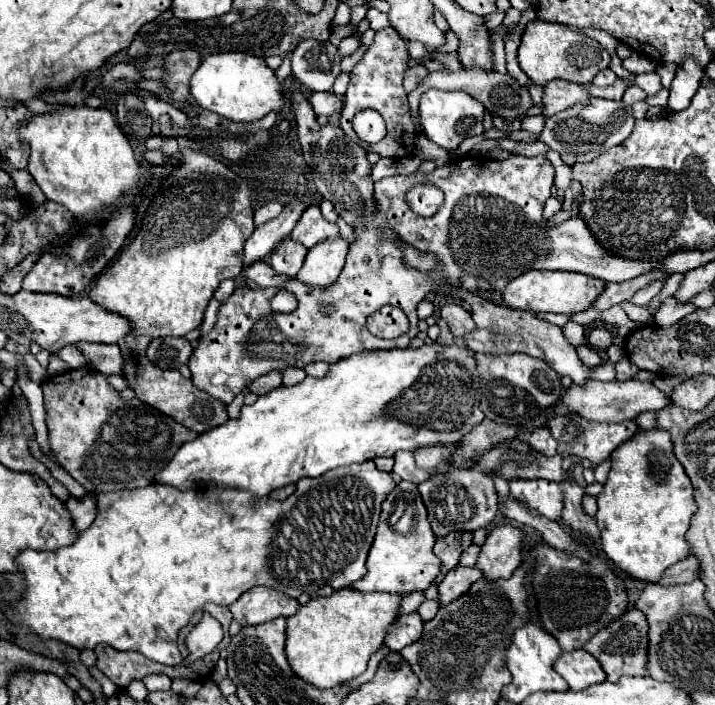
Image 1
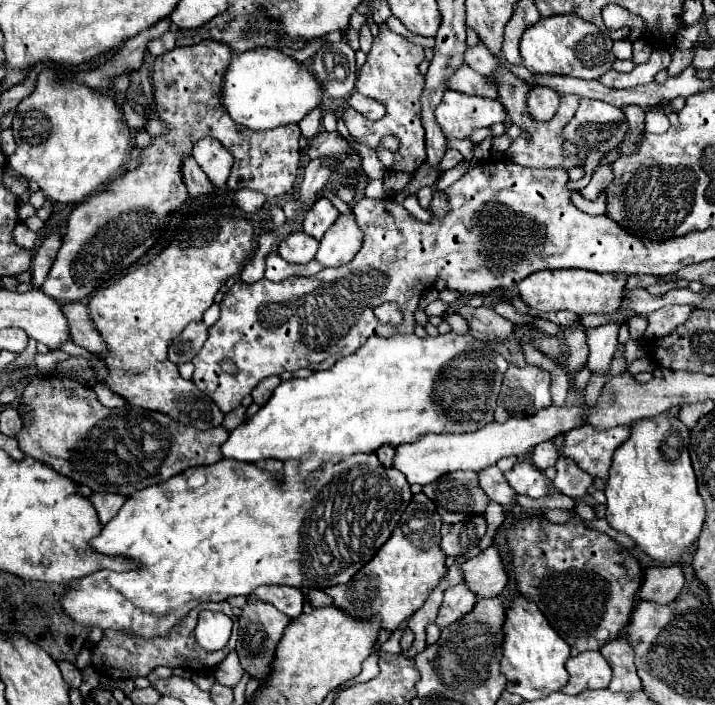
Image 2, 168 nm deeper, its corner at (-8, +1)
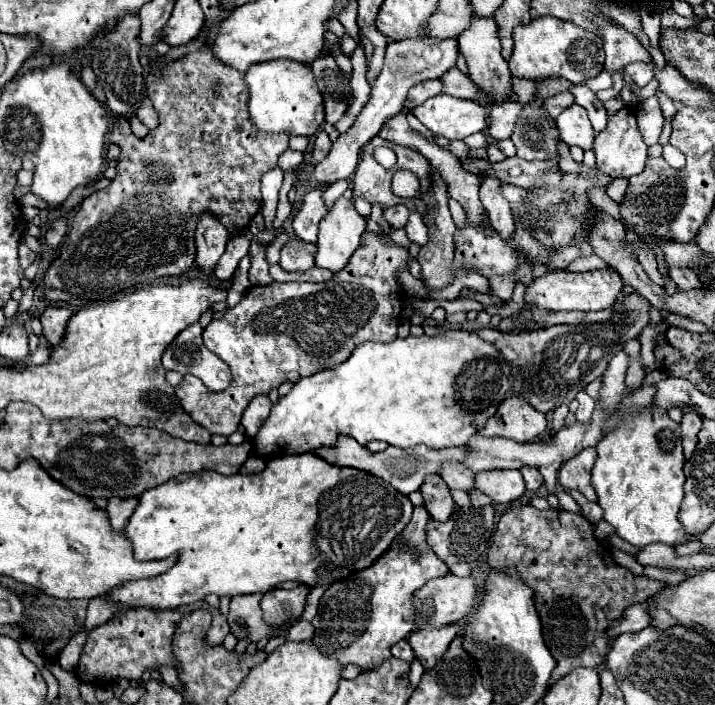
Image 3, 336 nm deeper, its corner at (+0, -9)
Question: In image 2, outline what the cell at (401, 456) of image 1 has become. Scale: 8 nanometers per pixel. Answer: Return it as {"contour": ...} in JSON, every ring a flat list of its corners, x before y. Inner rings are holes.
{"contour":[[577,398,573,404,567,404,567,406,549,406,545,410,539,410,537,414,533,416,525,416,525,418,509,418,507,422,499,424,499,422,491,422,487,426,483,426,481,430,475,430,475,432,467,432,467,434,425,434,423,438,419,438,419,442,413,442,413,444,403,444,403,446,397,446,395,448,395,458,393,458,393,468,401,470,407,478,409,484,431,484,433,480,437,480,439,476,447,474,447,472,455,472,455,470,473,470,473,472,479,472,491,464,495,464,499,458,505,458,505,456,523,456,527,454,533,446,537,446,539,442,545,442,545,440,551,440,555,434,559,432,569,432,573,428,579,428,583,426,585,422,585,414,589,414,589,410,593,408,587,408,585,406,585,400,583,398]]}

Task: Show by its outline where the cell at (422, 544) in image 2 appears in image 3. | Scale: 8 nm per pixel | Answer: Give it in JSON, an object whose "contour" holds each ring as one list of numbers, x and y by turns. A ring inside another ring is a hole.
{"contour":[[415,508,411,522,393,540,393,544,389,546,389,550,385,554,381,554,367,570,359,570,359,572,351,574,349,578,341,580,339,584,333,582,325,590,325,594,319,602,319,608,317,608,317,616,313,618,313,626,317,628,313,640,321,648,323,654,337,658,343,666,357,664,361,670,367,670,367,668,373,668,373,666,389,660,391,646,397,644,399,640,407,638,413,632,415,592,419,588,423,588,423,584,427,584,431,578,439,578,439,576,445,576,449,572,447,564,443,560,439,560,435,556,435,552,431,552,431,546,427,544,427,538,425,538,427,518,429,518,429,514,425,508]]}

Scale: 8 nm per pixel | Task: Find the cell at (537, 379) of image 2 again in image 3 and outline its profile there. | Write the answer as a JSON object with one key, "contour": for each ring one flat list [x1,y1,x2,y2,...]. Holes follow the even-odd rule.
{"contour":[[513,394,499,404,495,416,487,420,479,434,491,438,511,438,515,442,533,442,547,430,547,418,543,412,537,412,523,394]]}

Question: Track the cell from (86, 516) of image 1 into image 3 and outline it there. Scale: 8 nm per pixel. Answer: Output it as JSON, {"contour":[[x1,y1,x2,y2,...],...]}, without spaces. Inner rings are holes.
{"contour":[[115,498,115,500,109,500,105,510,107,510,107,516,109,516,111,528,121,532,125,528,125,524,127,524,129,516,133,514,135,506,137,506,137,498,125,498,125,500]]}

